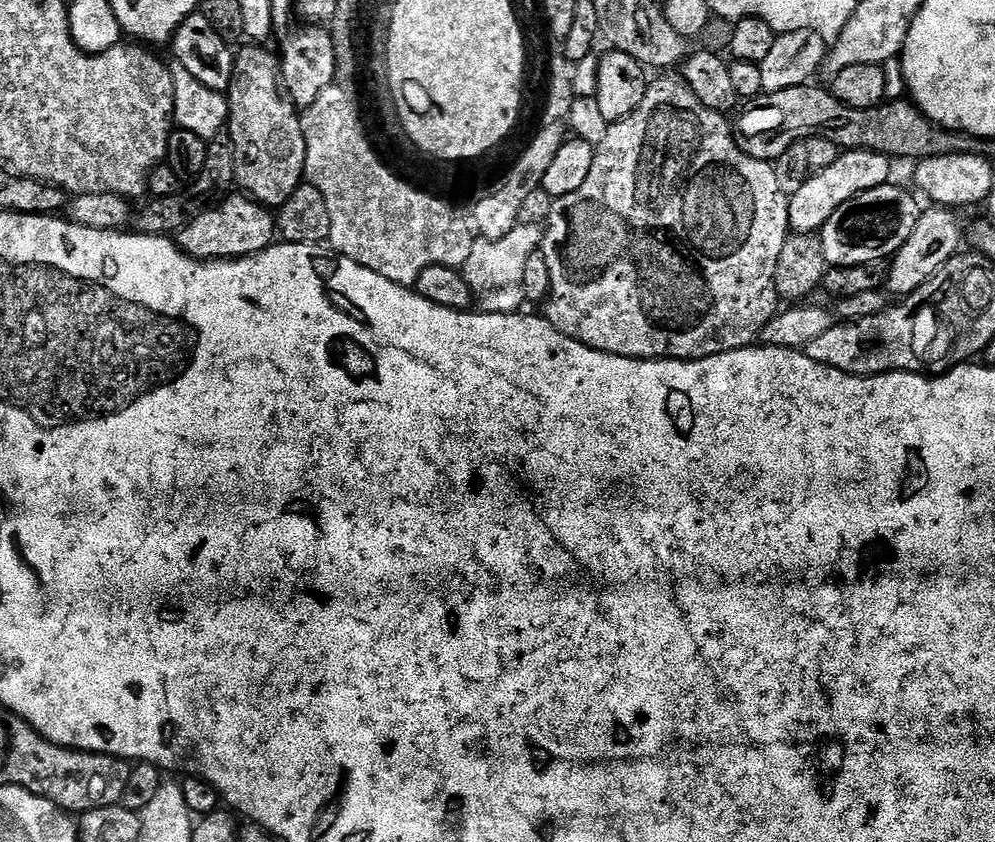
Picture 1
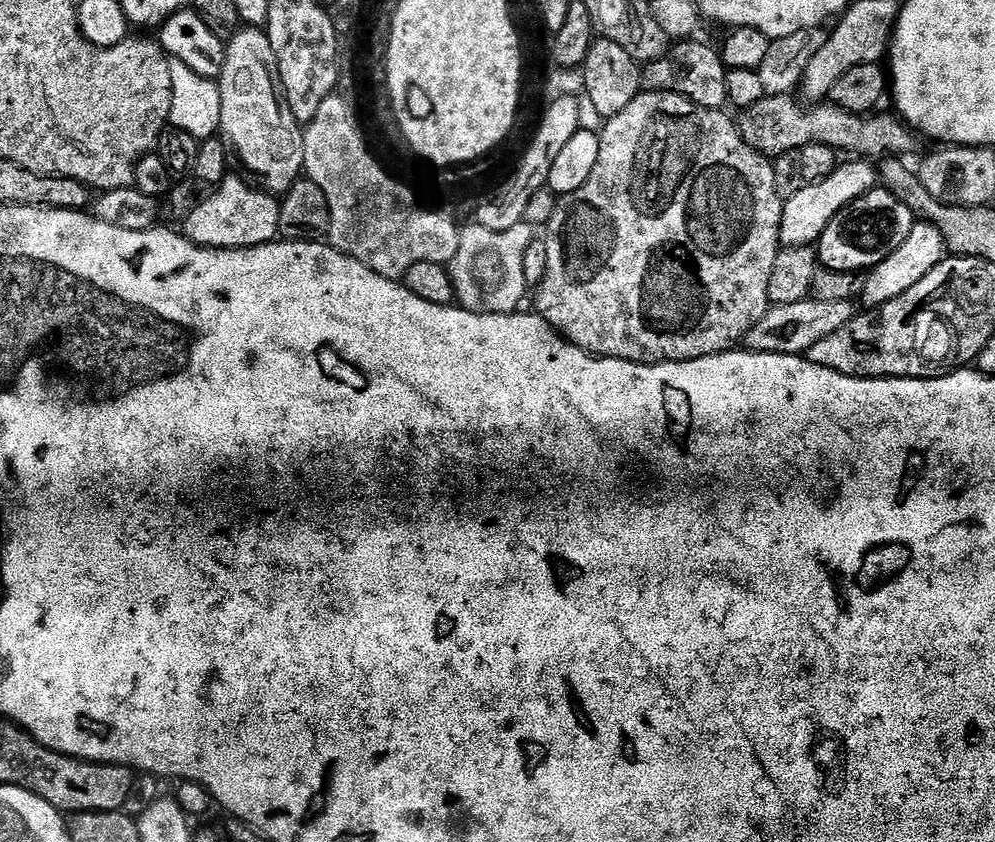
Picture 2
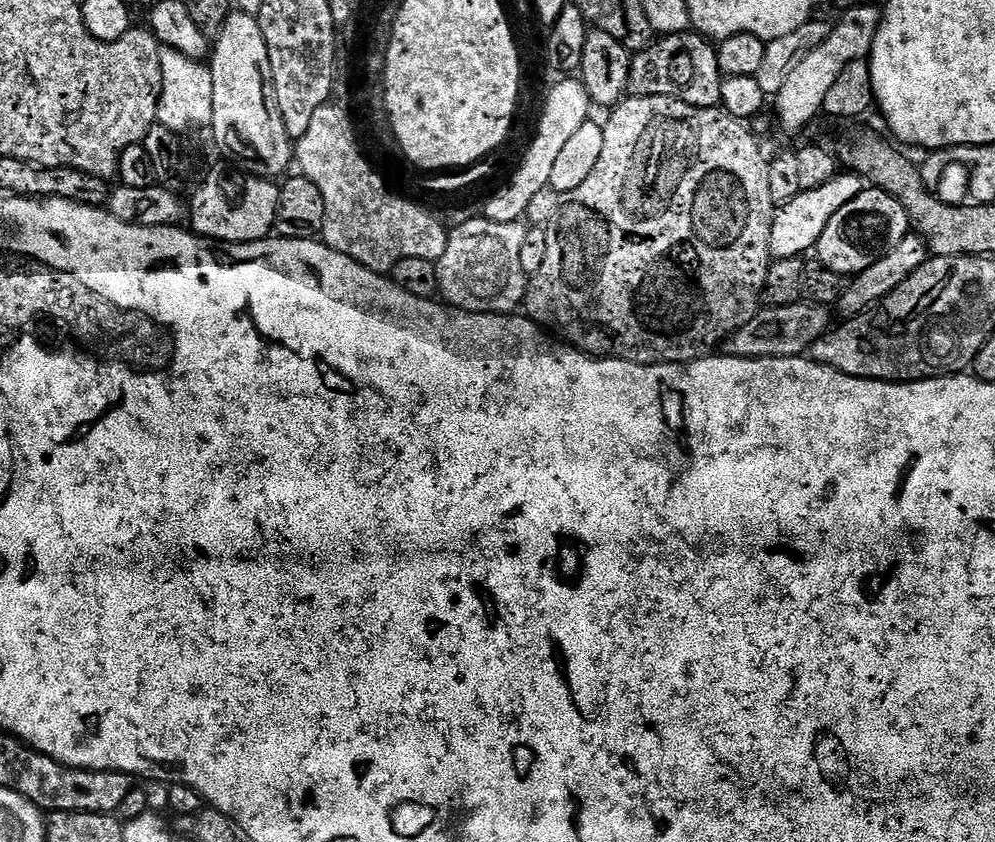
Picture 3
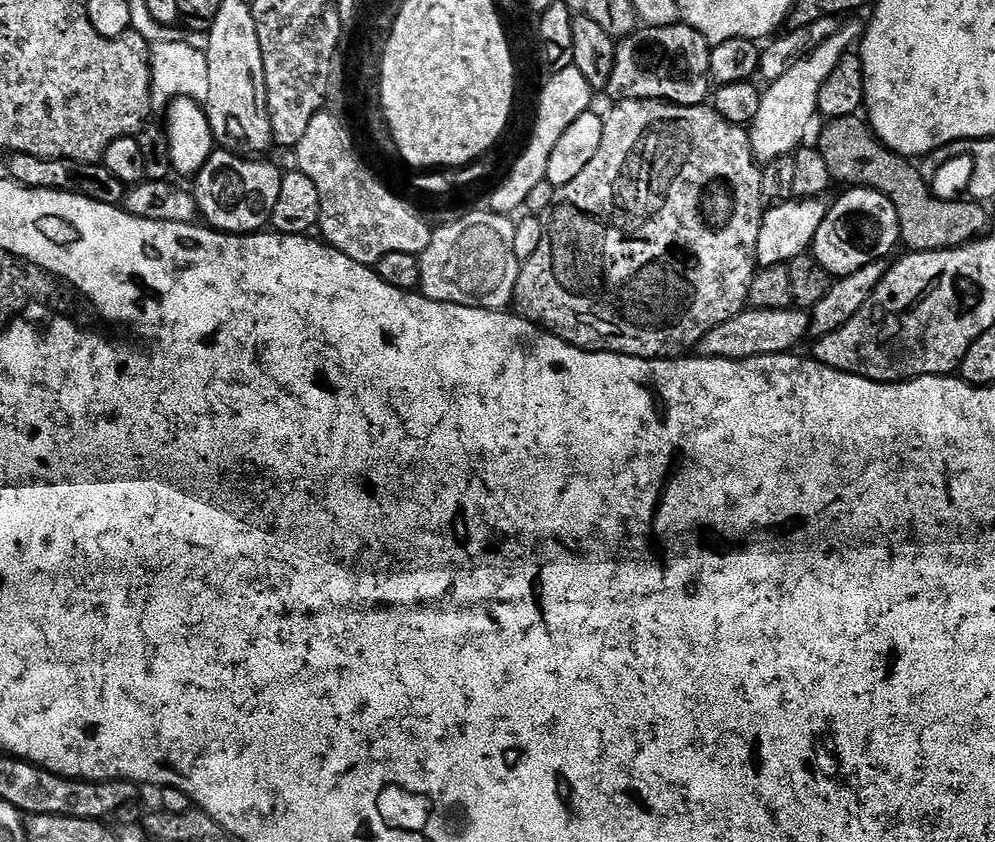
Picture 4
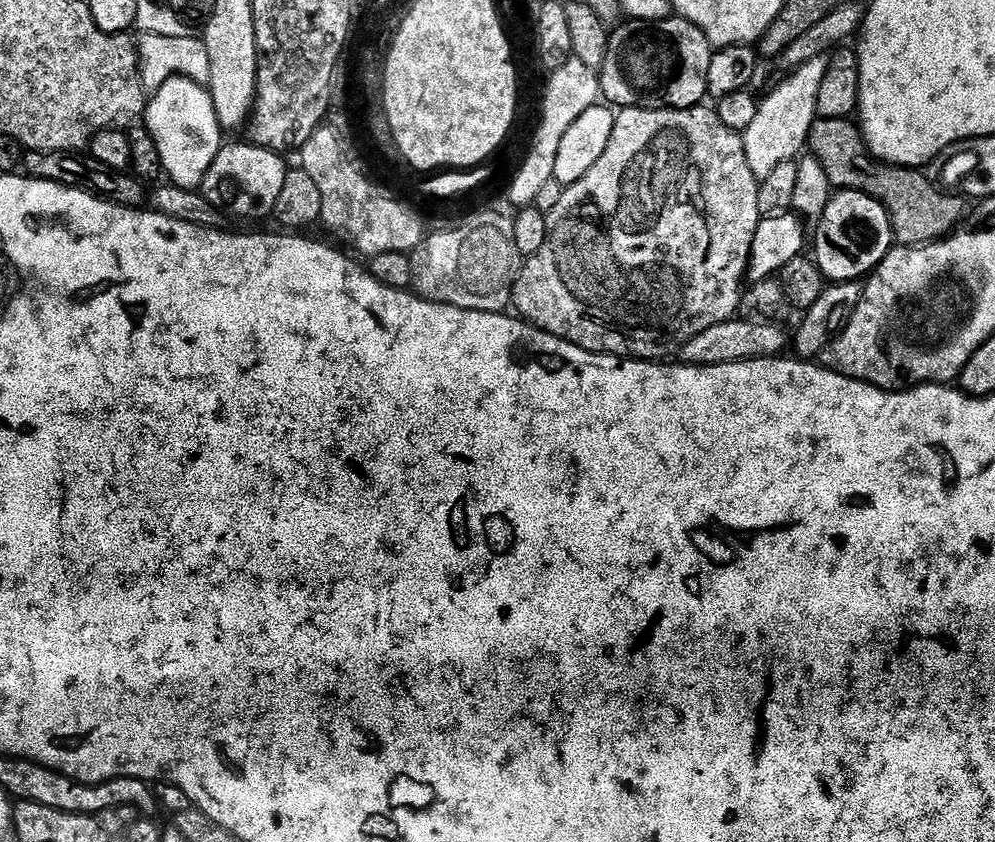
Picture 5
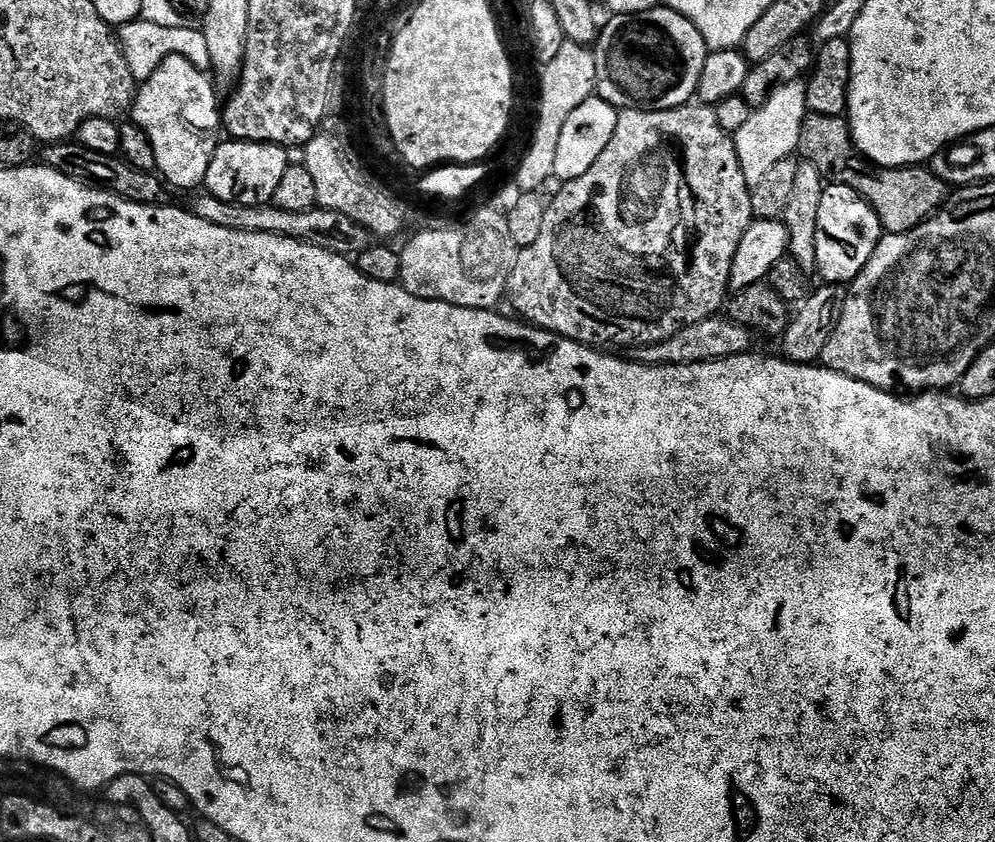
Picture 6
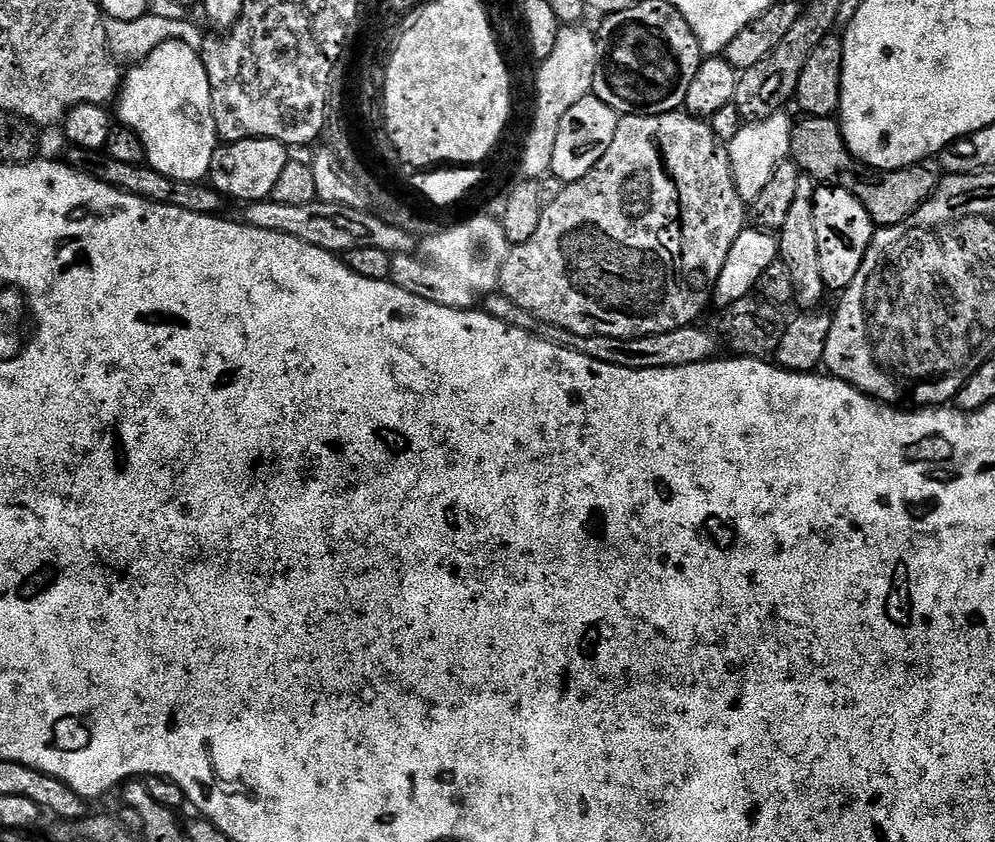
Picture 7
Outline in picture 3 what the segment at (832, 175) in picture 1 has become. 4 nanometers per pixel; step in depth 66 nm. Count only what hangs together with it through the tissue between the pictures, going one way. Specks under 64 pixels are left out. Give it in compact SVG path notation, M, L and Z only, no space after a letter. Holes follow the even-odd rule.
M847 170L841 171L826 186L818 186L818 190L800 192L794 202L779 205L770 226L770 250L773 260L785 260L795 256L803 257L804 252L811 253L816 243L822 238L822 230L826 230L826 222L846 206L846 202L854 202L858 194L865 190L866 182L861 176Z

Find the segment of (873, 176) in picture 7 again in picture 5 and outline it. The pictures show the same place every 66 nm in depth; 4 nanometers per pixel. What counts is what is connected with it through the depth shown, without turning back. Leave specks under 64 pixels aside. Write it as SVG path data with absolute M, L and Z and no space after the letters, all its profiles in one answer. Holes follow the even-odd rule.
M817 118L812 124L806 148L810 155L822 162L826 178L830 178L833 189L861 192L882 202L882 206L888 211L897 245L931 244L933 240L949 235L964 216L966 200L963 195L951 196L948 192L939 192L923 176L923 171L877 160L868 150L859 123L851 119Z

